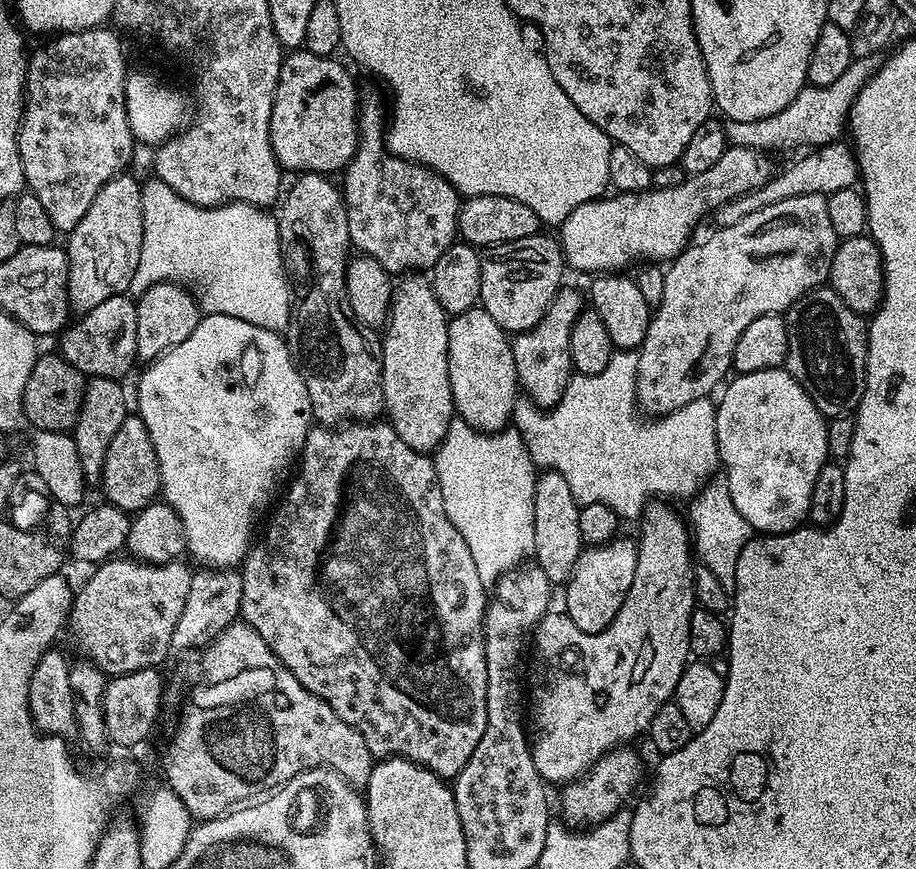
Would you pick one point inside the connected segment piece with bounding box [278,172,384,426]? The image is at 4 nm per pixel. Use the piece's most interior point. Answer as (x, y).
(338, 357)

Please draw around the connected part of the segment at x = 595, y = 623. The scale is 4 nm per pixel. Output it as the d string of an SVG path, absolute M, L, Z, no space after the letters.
M617 538L605 544L594 544L585 547L580 553L578 562L574 566L574 574L568 579L564 592L563 611L586 634L598 634L610 626L610 622L618 614L622 602L626 598L626 590L630 590L630 582L634 582L634 570L638 566L638 554L636 553L636 540L623 540Z

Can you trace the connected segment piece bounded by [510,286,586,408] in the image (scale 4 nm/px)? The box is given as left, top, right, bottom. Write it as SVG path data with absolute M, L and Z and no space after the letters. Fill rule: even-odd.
M561 287L552 299L546 314L528 332L518 332L511 337L516 379L523 395L540 408L553 408L562 398L568 379L574 375L570 358L570 330L586 308L586 296L576 288Z

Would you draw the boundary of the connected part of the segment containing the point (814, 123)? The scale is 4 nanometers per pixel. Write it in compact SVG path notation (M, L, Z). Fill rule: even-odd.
M879 55L853 59L852 65L838 78L838 82L830 82L830 86L814 88L805 86L802 91L786 106L786 110L778 110L778 114L770 114L770 118L754 118L754 122L738 122L728 120L724 124L724 137L734 148L756 148L765 154L771 148L800 148L811 150L821 148L824 144L835 144L845 135L848 126L848 115L858 98L858 94L866 86L868 80L880 68Z

